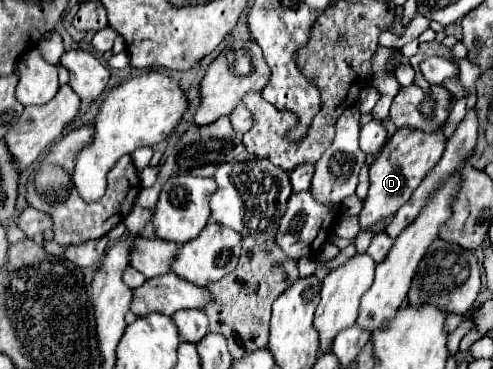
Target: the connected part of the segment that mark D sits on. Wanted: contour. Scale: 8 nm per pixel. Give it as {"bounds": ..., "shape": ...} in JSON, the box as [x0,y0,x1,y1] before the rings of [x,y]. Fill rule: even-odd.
{"bounds":[359,130,445,228],"shape":[[[397,130],[395,136],[389,140],[385,150],[375,158],[373,166],[369,168],[369,192],[365,198],[365,206],[359,214],[359,226],[369,228],[387,216],[393,216],[401,204],[409,200],[413,190],[421,184],[425,174],[439,162],[441,154],[445,150],[445,138],[443,130],[437,130],[433,134],[417,132],[417,130]]]}

